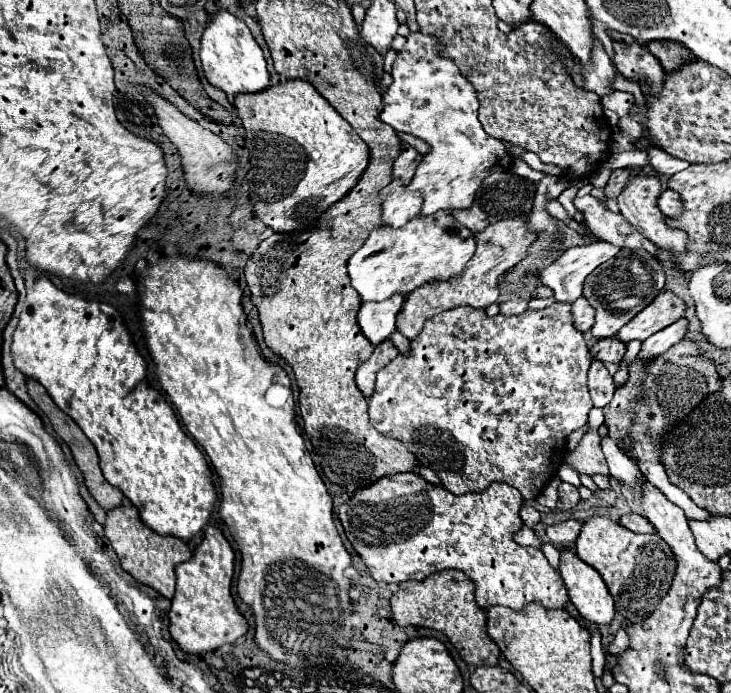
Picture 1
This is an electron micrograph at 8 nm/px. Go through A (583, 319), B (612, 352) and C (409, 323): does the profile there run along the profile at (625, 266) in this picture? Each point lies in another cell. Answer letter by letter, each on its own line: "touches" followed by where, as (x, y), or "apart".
A: touches (592, 308)
B: touches (606, 337)
C: apart

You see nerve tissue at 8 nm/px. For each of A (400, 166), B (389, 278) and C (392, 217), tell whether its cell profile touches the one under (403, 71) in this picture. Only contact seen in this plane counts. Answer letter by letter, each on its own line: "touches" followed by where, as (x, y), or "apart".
A: touches (415, 171)
B: touches (434, 212)
C: touches (420, 194)

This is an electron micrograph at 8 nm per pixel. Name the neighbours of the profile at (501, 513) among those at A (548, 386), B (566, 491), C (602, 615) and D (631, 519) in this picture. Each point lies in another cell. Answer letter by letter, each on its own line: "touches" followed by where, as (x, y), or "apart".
A: touches (484, 489)
B: apart
C: touches (564, 584)
D: apart

